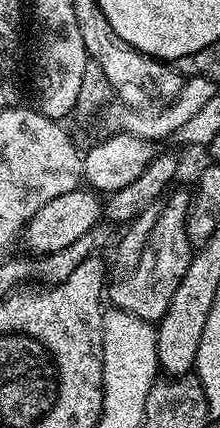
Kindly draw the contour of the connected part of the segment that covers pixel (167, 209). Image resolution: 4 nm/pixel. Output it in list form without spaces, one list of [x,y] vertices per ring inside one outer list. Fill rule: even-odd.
[[[176,193],[170,197],[160,205],[158,223],[154,223],[142,247],[138,263],[123,274],[125,277],[121,281],[116,281],[113,285],[111,282],[106,293],[107,300],[112,300],[111,304],[115,308],[124,309],[138,315],[138,319],[153,323],[159,323],[166,315],[166,307],[170,307],[170,299],[174,299],[174,291],[178,291],[178,283],[182,283],[182,275],[186,275],[186,267],[190,267],[194,252],[192,240],[188,238],[186,231],[192,197],[184,193]]]

